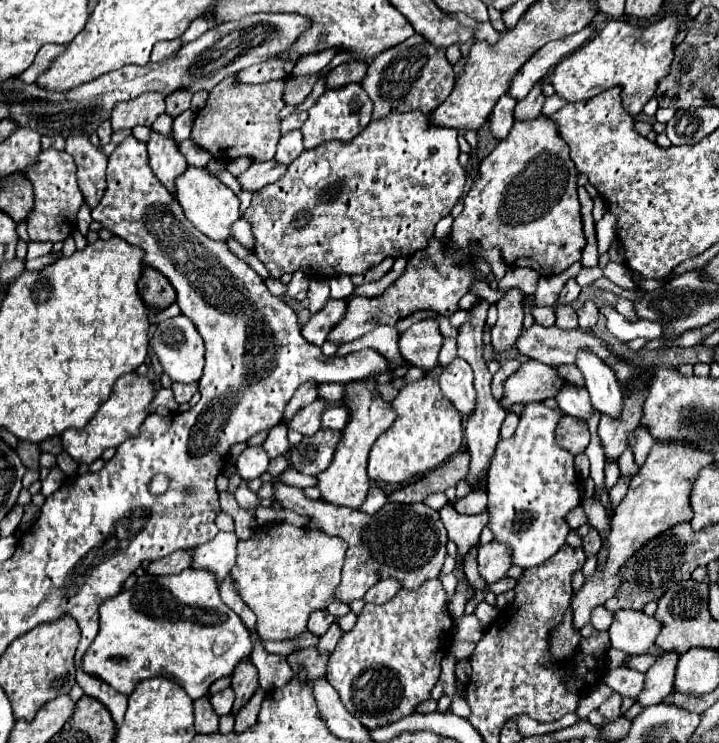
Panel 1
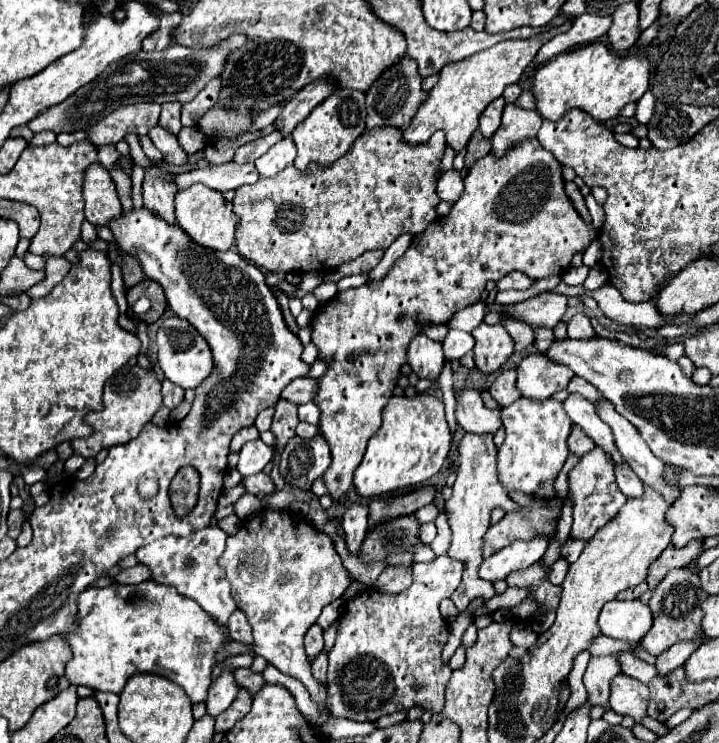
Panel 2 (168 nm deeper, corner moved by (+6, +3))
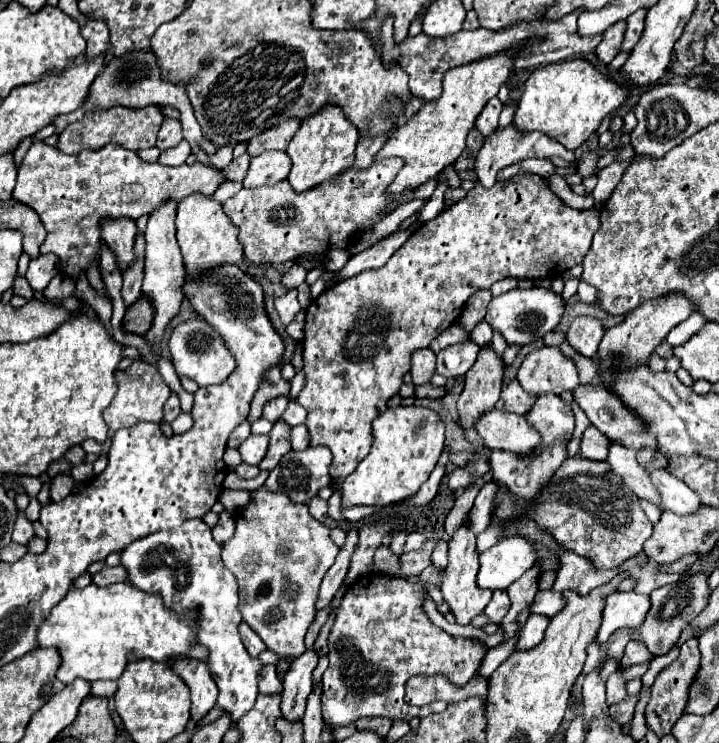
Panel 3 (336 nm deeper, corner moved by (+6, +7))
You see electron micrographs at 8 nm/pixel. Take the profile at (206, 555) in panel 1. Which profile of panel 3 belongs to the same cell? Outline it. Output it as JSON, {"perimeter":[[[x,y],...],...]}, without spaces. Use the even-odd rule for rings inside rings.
{"perimeter":[[[201,518],[185,520],[179,528],[161,530],[135,540],[121,552],[121,566],[129,572],[129,582],[145,592],[161,594],[165,606],[183,612],[199,610],[199,644],[209,648],[209,670],[219,688],[217,706],[231,714],[237,722],[253,708],[257,698],[257,674],[261,662],[251,658],[239,638],[237,624],[241,614],[237,610],[237,582],[221,560],[221,544],[215,542],[211,526]]]}

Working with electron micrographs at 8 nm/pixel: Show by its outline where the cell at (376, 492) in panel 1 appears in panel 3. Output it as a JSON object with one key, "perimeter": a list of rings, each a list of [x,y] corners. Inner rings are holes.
{"perimeter":[[[351,528],[351,530],[347,532],[345,546],[339,548],[339,554],[337,554],[335,564],[327,570],[327,574],[325,574],[323,582],[321,582],[321,592],[319,592],[317,610],[325,608],[325,606],[333,600],[335,592],[341,588],[341,584],[343,584],[343,580],[345,580],[345,576],[347,576],[347,570],[349,570],[351,556],[353,556],[353,552],[355,552],[355,548],[357,548],[357,542],[359,542],[359,532],[357,532],[357,528]]]}

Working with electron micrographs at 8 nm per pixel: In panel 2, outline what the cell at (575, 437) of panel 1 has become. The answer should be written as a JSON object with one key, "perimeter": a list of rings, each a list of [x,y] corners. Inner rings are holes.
{"perimeter":[[[573,426],[573,432],[569,436],[569,450],[577,456],[583,456],[583,454],[591,452],[593,448],[595,448],[595,442],[589,436],[585,436],[585,432],[581,432],[581,428]]]}

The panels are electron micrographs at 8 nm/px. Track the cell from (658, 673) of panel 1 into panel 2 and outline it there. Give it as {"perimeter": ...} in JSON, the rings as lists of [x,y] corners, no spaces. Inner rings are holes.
{"perimeter":[[[701,638],[697,640],[683,640],[683,642],[677,642],[675,646],[671,646],[667,652],[663,652],[659,658],[657,658],[657,670],[659,674],[661,672],[671,672],[673,668],[679,668],[687,662],[687,658],[701,646]]]}

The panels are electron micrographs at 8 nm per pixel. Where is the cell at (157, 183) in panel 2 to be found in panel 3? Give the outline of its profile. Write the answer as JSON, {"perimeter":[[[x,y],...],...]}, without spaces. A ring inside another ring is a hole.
{"perimeter":[[[165,200],[165,204],[161,204],[161,208],[155,208],[149,214],[149,222],[147,222],[147,230],[145,230],[145,240],[147,240],[147,252],[145,252],[145,280],[143,280],[143,294],[149,296],[153,300],[155,306],[155,318],[153,318],[153,326],[149,328],[149,332],[145,334],[145,338],[151,342],[153,352],[159,354],[159,340],[163,336],[163,330],[167,326],[167,322],[179,312],[179,304],[183,300],[181,294],[181,282],[185,278],[185,266],[181,260],[181,250],[177,248],[177,232],[175,232],[175,210],[177,210],[177,202],[169,202]]]}

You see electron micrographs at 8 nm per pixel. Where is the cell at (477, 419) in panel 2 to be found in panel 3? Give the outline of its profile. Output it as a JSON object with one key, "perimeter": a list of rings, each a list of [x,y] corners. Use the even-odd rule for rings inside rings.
{"perimeter":[[[493,408],[485,416],[477,418],[477,434],[483,438],[487,448],[501,448],[509,452],[529,452],[539,444],[539,434],[527,424],[523,416],[513,416]]]}

